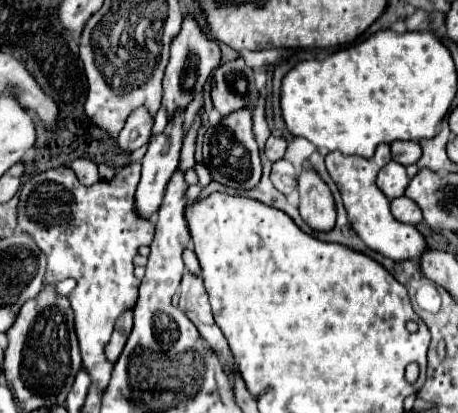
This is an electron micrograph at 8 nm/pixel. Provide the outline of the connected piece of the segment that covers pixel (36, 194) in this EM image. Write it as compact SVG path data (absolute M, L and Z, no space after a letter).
M133 163L117 173L117 177L111 183L99 181L91 187L85 187L79 183L77 175L69 167L49 169L43 173L33 175L21 189L19 195L19 229L25 233L31 233L35 237L37 245L47 255L47 283L57 283L67 277L73 277L77 281L77 287L69 293L69 303L75 313L75 333L82 356L83 371L90 374L91 382L97 385L97 389L103 393L108 386L113 364L104 354L104 349L109 342L114 330L115 321L127 309L132 309L138 299L138 290L141 281L134 276L133 259L138 255L142 246L150 246L155 233L153 221L141 219L135 213L135 191L141 177L141 163Z

